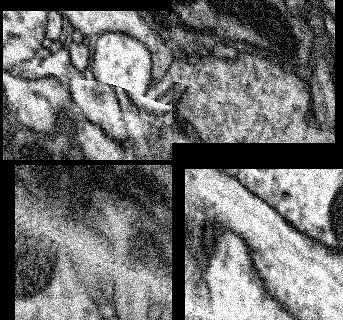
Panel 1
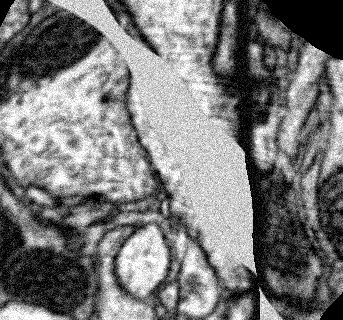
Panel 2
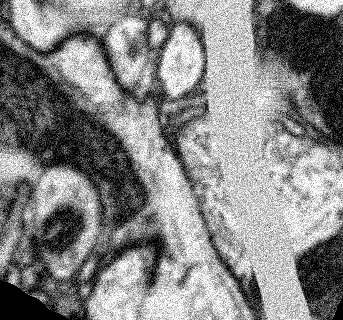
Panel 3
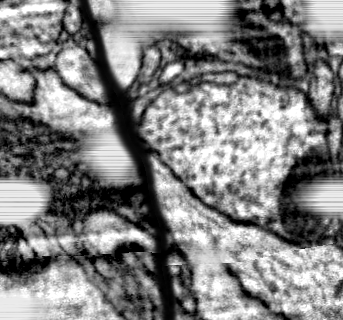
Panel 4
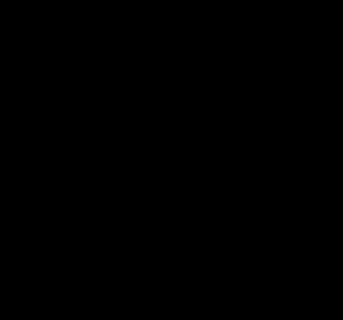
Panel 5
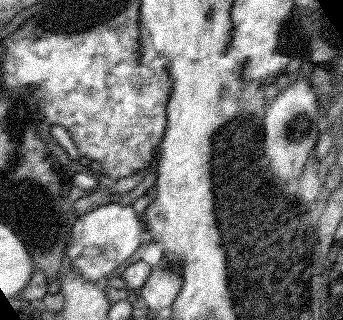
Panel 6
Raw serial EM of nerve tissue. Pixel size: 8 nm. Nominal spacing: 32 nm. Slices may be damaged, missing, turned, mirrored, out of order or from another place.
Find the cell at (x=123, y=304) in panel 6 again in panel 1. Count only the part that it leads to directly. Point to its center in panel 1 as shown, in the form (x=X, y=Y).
(x=54, y=29)

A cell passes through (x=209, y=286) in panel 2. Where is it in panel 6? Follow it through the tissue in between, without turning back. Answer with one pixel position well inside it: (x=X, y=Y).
(x=159, y=292)

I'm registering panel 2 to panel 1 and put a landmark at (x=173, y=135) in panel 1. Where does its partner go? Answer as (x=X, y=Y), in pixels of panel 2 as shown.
(x=166, y=177)

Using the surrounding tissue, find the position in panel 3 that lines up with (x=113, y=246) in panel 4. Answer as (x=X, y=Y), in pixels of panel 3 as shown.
(x=55, y=212)

